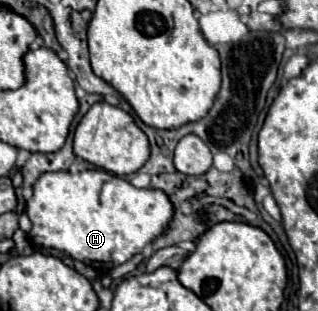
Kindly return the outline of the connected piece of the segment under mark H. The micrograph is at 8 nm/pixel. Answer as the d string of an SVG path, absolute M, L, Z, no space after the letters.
M85 170L79 174L47 172L39 176L39 180L33 184L33 196L27 200L25 212L33 224L29 232L29 240L33 246L55 248L87 266L111 270L131 260L137 252L145 248L147 242L163 232L167 222L173 218L173 204L161 190L135 188L127 180L103 170Z

